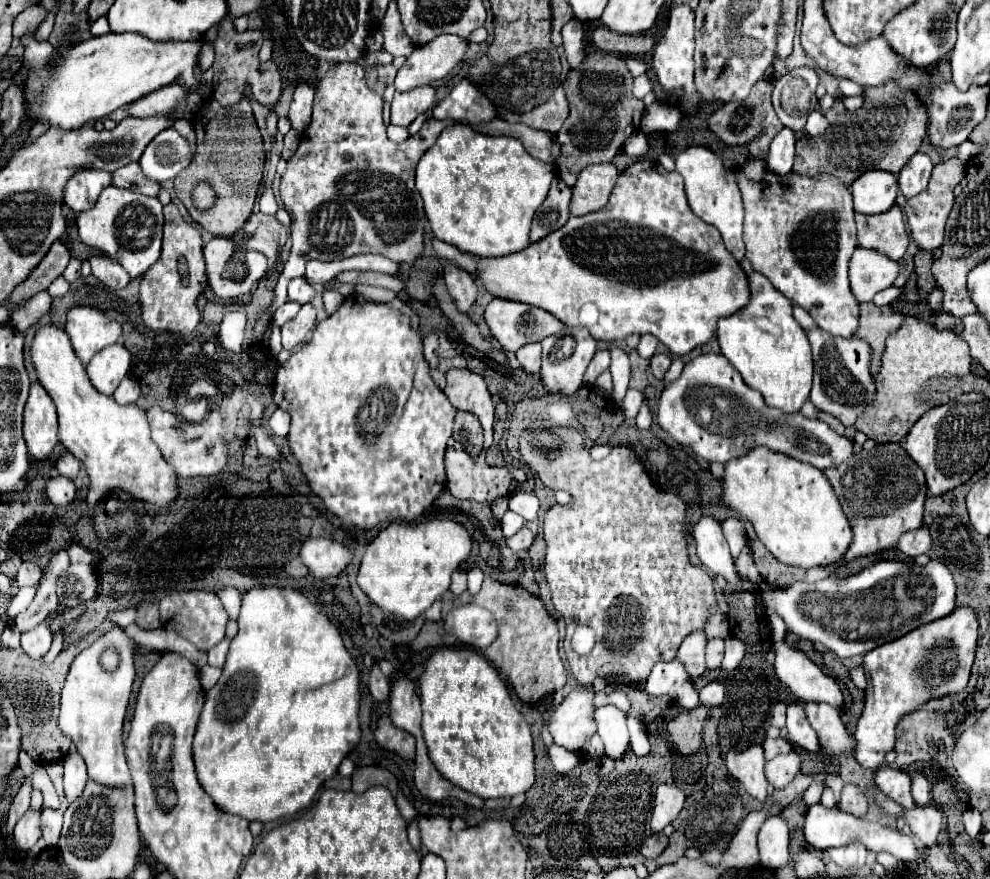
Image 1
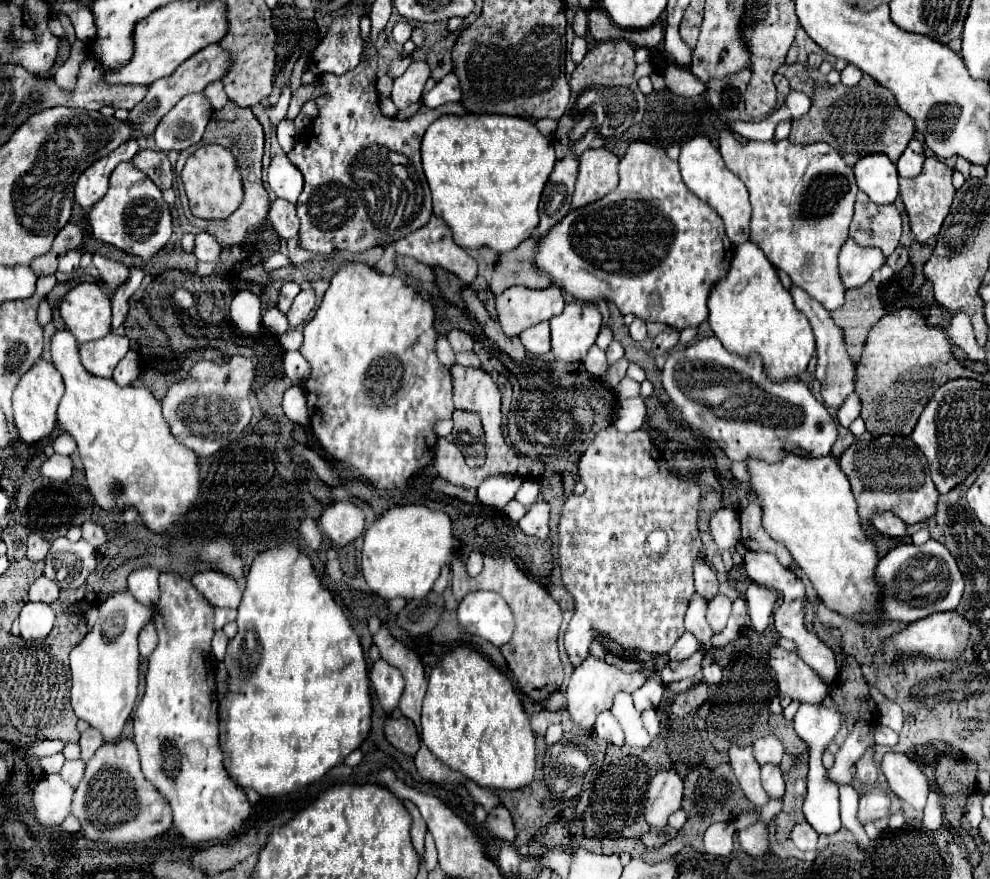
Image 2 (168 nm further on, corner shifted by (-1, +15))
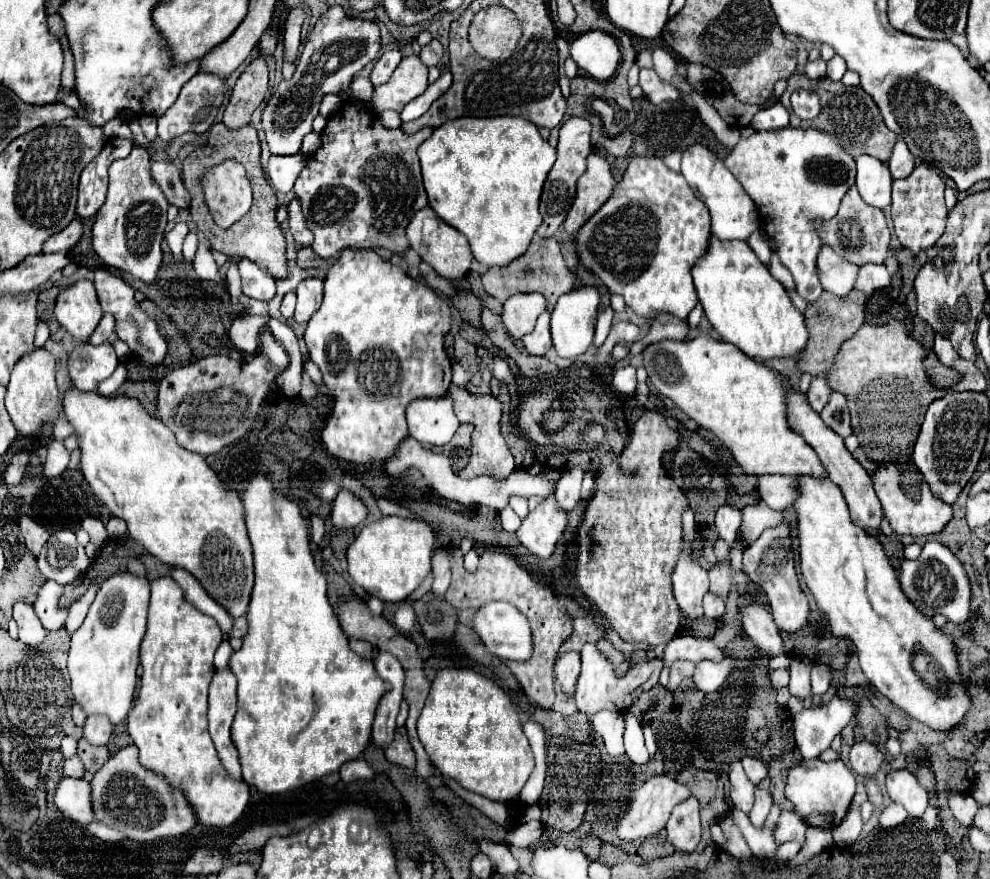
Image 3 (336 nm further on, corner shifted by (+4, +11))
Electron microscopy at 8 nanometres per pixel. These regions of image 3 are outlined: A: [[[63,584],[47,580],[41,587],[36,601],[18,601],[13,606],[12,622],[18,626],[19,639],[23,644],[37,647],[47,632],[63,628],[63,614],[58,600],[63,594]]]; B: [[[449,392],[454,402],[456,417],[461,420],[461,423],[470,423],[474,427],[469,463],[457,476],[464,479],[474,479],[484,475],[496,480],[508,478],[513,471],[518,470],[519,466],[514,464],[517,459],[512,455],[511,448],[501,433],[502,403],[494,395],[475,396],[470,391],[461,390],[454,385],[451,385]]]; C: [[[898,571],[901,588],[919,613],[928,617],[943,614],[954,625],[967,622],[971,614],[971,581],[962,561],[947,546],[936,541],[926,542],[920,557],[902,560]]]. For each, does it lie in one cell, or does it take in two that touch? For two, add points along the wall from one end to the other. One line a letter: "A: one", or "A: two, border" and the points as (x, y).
A: two, border (33, 603), (32, 606), (35, 614), (47, 631)
B: one
C: one

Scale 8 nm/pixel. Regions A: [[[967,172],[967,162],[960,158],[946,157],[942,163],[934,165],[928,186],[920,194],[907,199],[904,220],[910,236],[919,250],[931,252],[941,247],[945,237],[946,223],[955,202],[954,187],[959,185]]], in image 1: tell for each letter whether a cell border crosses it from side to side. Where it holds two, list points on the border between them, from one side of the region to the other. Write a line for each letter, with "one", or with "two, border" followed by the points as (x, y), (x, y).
A: one

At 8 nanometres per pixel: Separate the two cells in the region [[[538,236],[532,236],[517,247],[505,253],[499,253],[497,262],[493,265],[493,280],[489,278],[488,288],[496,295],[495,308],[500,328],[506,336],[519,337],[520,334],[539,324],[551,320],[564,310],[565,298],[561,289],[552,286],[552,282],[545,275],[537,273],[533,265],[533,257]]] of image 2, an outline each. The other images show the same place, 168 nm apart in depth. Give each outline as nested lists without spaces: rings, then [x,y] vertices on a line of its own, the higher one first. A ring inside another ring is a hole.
[[[532,236],[517,247],[505,253],[499,253],[497,262],[493,265],[493,280],[489,278],[488,288],[499,295],[511,286],[526,286],[526,288],[543,289],[552,285],[545,275],[537,273],[533,265],[533,257],[538,236]]]
[[[552,285],[543,289],[511,286],[495,298],[498,323],[509,337],[551,320],[563,312],[565,304],[561,289]]]

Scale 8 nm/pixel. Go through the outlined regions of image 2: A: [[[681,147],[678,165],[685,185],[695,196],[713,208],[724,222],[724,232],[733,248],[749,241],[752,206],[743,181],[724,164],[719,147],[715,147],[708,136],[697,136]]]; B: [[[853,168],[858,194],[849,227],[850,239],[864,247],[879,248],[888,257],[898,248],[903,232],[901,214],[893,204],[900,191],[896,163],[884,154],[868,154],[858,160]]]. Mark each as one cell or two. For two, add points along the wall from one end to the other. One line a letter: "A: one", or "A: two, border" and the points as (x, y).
A: one
B: two, border (858, 191), (863, 191), (876, 203), (892, 204)

